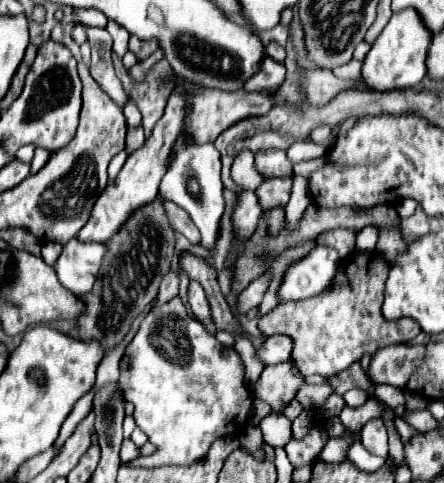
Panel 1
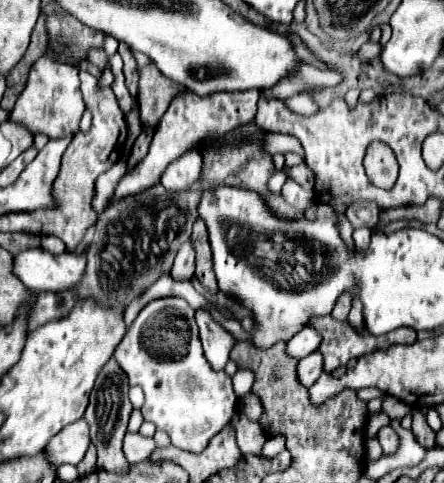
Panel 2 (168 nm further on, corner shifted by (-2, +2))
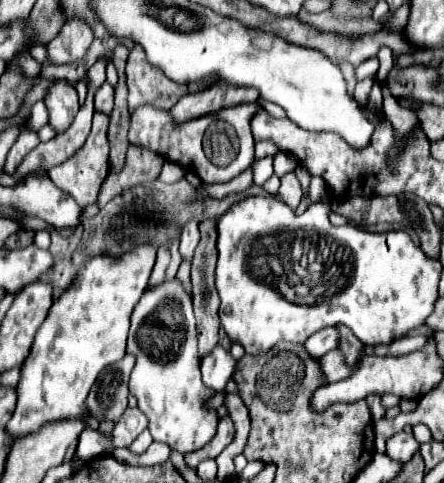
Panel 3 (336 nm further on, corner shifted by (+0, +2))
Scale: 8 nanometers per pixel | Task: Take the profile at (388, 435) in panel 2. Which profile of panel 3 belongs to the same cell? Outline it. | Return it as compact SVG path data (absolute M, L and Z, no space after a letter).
M398 433L394 437L390 437L390 441L386 441L386 455L394 461L406 463L416 451L418 451L418 441L414 439L414 435L408 433Z

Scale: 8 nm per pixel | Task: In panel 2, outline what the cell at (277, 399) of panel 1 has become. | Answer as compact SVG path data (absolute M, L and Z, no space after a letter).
M316 351L316 353L310 353L308 357L300 359L298 363L298 377L300 377L300 383L304 387L312 387L312 383L324 373L324 359L322 359L322 353Z

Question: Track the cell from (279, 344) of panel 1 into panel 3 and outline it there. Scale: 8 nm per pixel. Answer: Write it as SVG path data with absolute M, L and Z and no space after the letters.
M326 327L326 329L320 329L318 333L310 335L306 341L304 341L304 347L306 351L312 355L312 357L322 357L324 353L336 349L338 345L338 331L334 327Z

